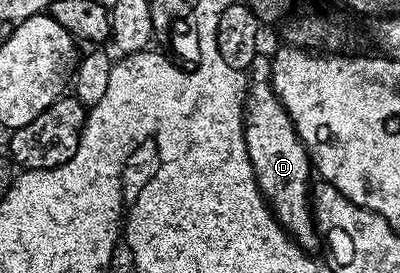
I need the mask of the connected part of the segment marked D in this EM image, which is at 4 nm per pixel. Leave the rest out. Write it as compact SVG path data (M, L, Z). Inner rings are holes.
M267 80L260 81L251 86L250 96L246 102L244 115L244 138L248 154L252 160L252 166L256 172L256 181L260 185L260 191L264 200L268 202L268 208L272 210L272 216L279 221L280 226L287 231L288 236L305 251L312 251L316 241L318 245L318 230L310 208L310 184L308 180L314 177L314 166L308 156L308 148L300 142L300 136L296 133L296 126L288 118L284 105L276 92L272 90Z

